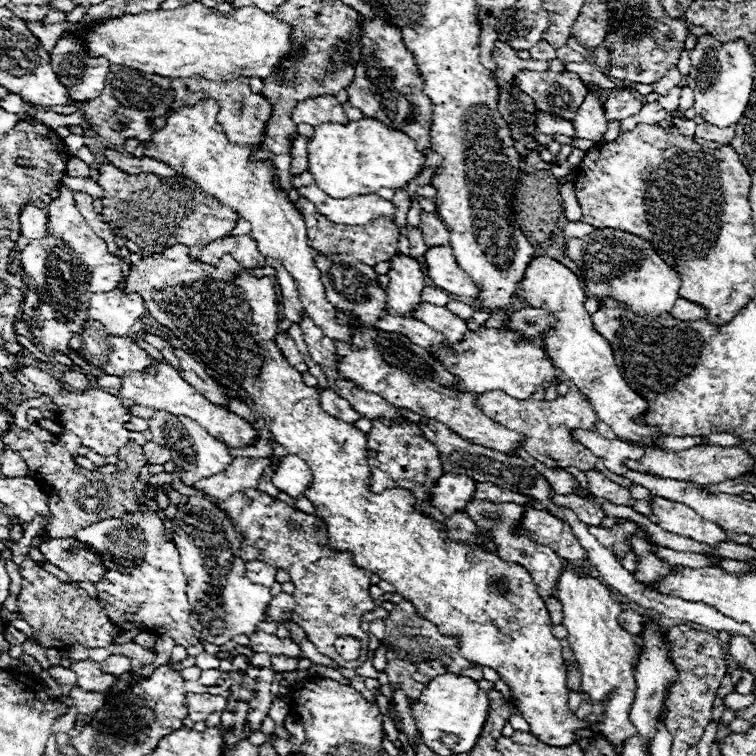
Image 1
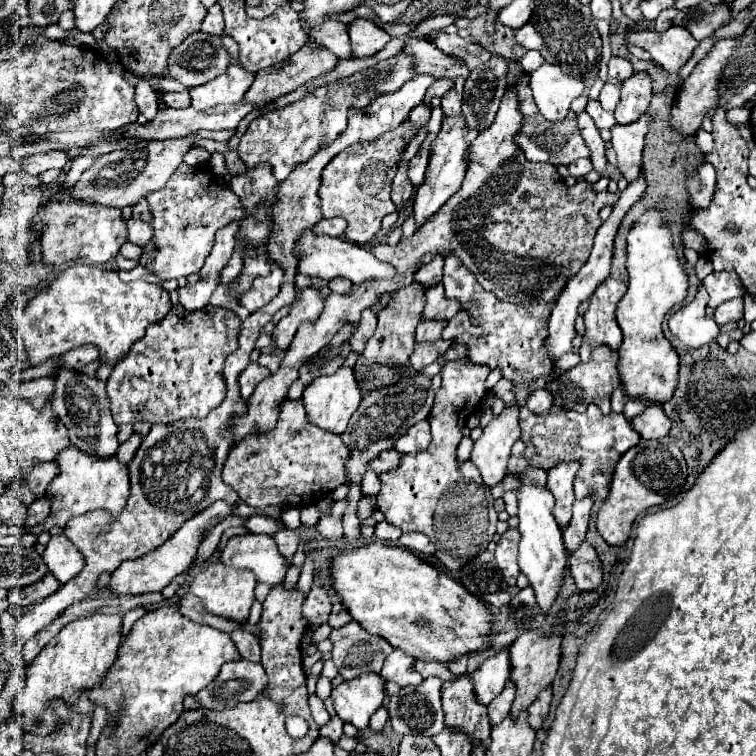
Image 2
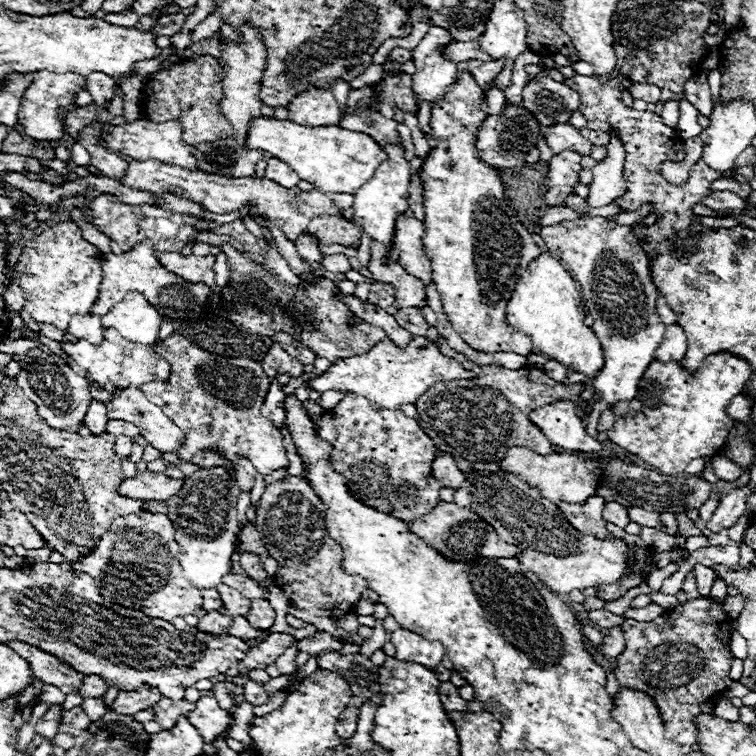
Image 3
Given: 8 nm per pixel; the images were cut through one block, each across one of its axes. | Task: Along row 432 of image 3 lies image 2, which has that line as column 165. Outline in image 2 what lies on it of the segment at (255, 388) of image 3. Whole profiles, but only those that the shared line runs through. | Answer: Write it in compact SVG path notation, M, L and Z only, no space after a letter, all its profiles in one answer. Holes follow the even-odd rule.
M180 164L166 186L160 192L152 192L152 196L146 200L154 214L154 238L148 242L148 246L144 246L140 266L156 274L162 282L200 272L204 260L212 252L216 230L232 220L244 218L240 200L230 188L222 188L214 182L202 186L202 168L188 164Z

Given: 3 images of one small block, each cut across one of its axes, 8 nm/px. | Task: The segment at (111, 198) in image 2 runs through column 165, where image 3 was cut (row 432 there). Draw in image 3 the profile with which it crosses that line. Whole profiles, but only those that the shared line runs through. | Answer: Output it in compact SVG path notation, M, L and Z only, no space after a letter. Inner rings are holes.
M124 388L120 396L114 396L112 402L106 404L110 420L126 420L140 428L140 436L160 452L176 454L184 444L184 432L168 420L168 416L152 404L140 388Z

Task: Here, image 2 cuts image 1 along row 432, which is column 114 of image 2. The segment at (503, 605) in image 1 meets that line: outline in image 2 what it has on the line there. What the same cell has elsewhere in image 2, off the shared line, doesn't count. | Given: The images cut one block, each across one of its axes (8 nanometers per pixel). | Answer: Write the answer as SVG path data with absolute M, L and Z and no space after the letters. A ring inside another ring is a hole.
M74 264L40 292L40 296L28 302L16 328L22 334L30 366L38 366L52 356L86 344L98 348L100 362L116 364L128 354L130 346L144 336L146 328L160 322L170 308L170 296L158 284L144 280L122 282L116 272Z

